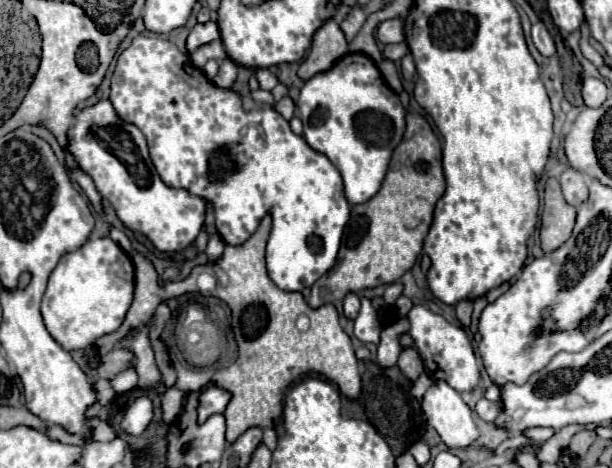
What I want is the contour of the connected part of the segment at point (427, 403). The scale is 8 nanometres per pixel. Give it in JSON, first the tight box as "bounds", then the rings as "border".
{"bounds":[422,381,478,449],"border":[[[436,381],[422,399],[422,417],[428,425],[432,425],[436,429],[436,433],[440,435],[442,443],[448,449],[468,449],[476,439],[478,439],[478,429],[472,417],[472,409],[462,401],[460,393],[454,391],[446,381]]]}

